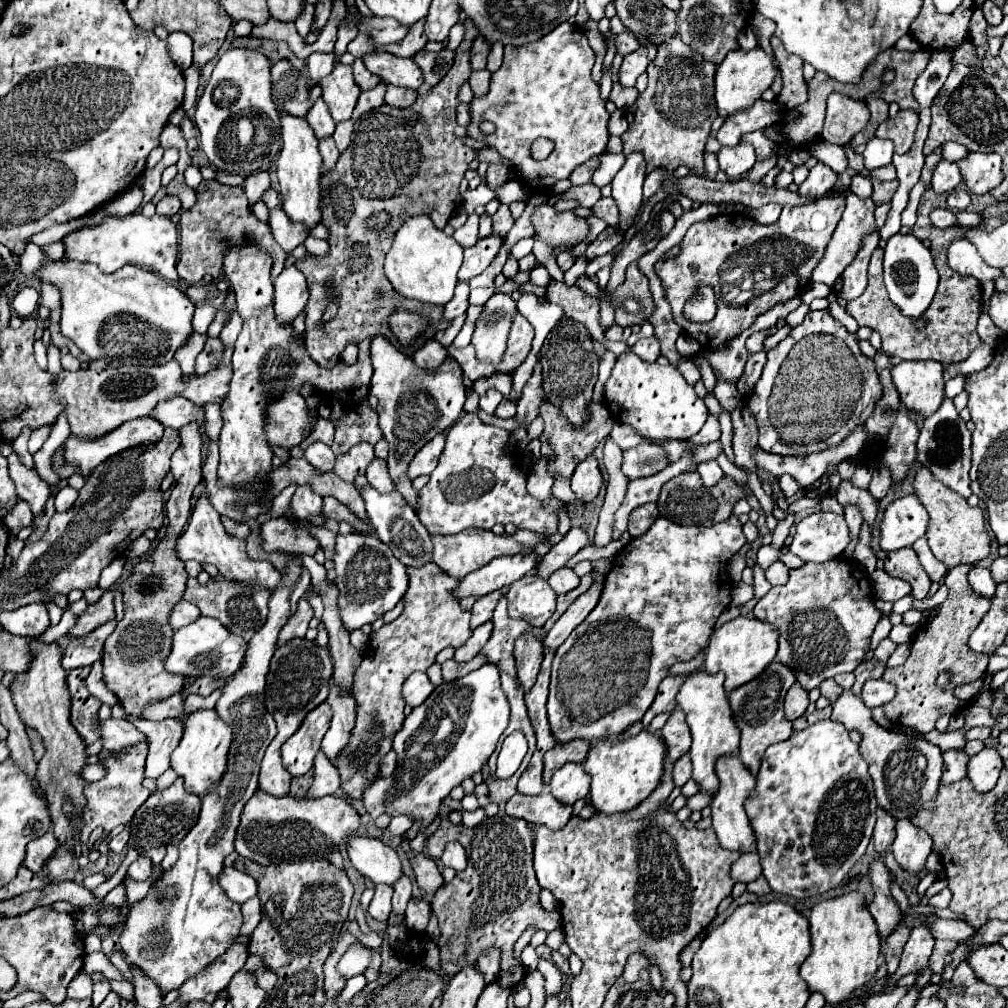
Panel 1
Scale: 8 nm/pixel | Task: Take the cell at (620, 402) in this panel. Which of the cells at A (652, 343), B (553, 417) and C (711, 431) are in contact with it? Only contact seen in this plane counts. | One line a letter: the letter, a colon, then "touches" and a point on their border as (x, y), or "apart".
A: touches (641, 358)
B: touches (610, 411)
C: touches (700, 429)

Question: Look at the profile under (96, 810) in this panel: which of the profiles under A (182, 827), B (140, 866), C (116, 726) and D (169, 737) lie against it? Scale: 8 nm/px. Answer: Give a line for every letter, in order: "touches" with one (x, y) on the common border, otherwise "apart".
A: touches (138, 808)
B: apart
C: touches (129, 748)
D: touches (146, 759)

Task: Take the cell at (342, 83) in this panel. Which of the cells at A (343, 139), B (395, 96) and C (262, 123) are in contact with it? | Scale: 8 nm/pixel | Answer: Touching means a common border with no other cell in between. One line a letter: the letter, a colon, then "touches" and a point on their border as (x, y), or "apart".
A: touches (343, 120)
B: apart
C: apart

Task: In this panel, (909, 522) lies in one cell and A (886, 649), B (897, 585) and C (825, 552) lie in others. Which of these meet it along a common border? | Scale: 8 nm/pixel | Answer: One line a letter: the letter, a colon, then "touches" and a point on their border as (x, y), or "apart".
A: apart
B: apart
C: apart

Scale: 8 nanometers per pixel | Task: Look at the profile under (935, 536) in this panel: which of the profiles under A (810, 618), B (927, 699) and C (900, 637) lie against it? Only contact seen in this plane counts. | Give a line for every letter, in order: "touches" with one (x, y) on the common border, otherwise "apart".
A: apart
B: touches (960, 564)
C: apart

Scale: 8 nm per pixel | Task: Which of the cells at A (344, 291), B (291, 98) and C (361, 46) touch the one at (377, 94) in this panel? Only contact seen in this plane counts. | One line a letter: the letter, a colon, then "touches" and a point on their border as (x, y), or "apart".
A: touches (367, 112)
B: apart
C: apart

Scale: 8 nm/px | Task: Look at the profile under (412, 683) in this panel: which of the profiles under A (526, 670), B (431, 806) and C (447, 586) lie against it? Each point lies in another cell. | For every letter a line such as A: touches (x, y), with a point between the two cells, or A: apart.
A: apart
B: touches (425, 698)
C: touches (404, 681)

